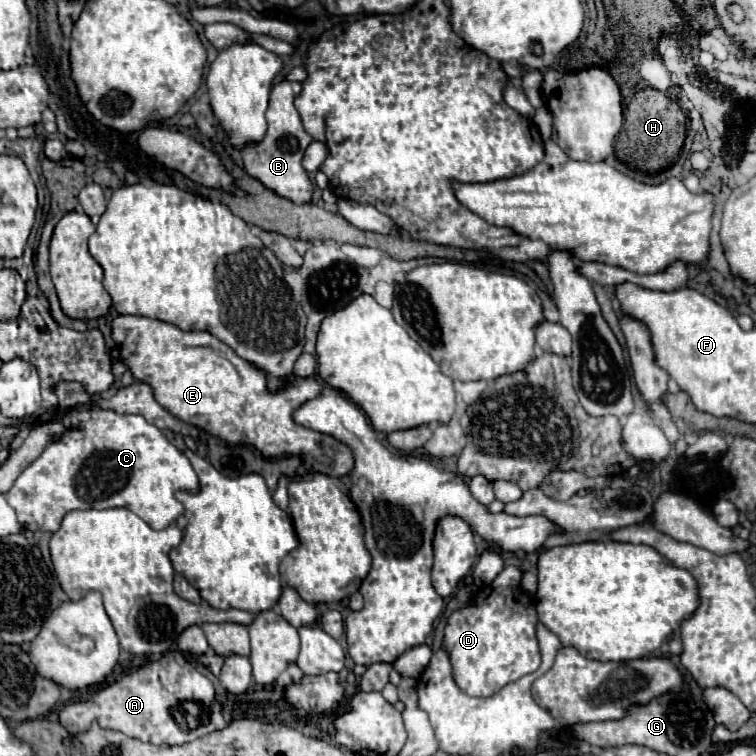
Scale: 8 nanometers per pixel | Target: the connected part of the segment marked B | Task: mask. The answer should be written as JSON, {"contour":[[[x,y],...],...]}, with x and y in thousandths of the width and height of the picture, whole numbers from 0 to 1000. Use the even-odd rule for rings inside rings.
{"contour":[[[374,106],[366,114],[361,114],[358,127],[356,127],[356,146],[353,146],[356,172],[353,172],[351,183],[343,188],[327,188],[319,196],[321,220],[324,220],[327,230],[340,235],[343,241],[348,241],[351,249],[361,251],[364,257],[369,257],[374,262],[388,265],[390,270],[409,267],[414,262],[414,249],[417,249],[417,243],[406,233],[403,222],[398,220],[398,209],[401,209],[406,193],[414,188],[414,180],[401,172],[396,148],[390,146],[390,138],[388,138],[390,127],[396,127],[396,122],[398,122],[396,108]]]}

